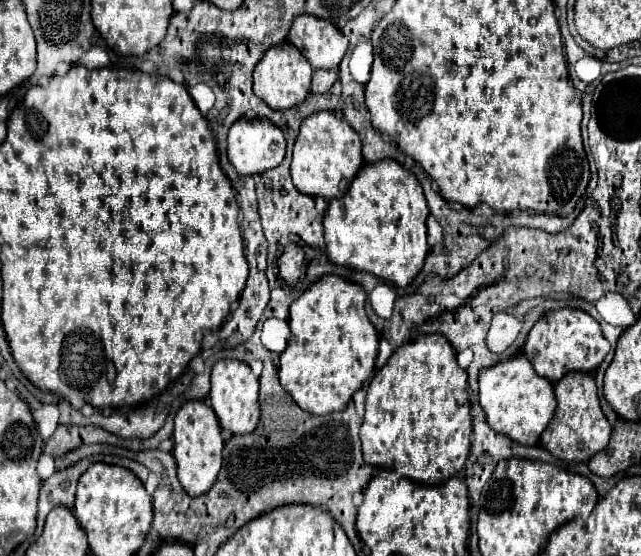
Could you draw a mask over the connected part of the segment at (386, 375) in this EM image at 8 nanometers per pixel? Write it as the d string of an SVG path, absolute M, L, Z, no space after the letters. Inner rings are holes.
M441 334L419 336L417 340L399 346L387 364L375 374L367 388L365 418L361 424L363 458L369 466L397 470L413 482L435 484L453 478L469 456L471 448L471 416L467 394L467 372L457 364L455 352Z

